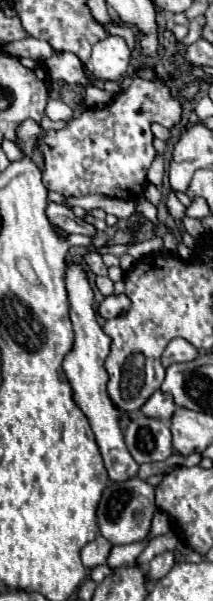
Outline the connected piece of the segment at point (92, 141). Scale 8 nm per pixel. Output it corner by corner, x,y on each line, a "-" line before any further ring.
136,77
132,85
122,91
118,97
114,97
106,107
96,107
96,109
86,109
80,117
72,119
70,125
58,131
48,131
42,147
44,155
44,171
42,171
42,183
56,193
62,193
64,197
82,197
82,195
104,195
104,197
114,197
114,199
124,199
124,201
134,201
142,195
146,187
146,173
154,161
156,149
152,145
152,131
150,123
158,121
164,127
172,127
180,121
182,117
182,105
178,99
170,95
170,89
160,83
160,81
144,81

